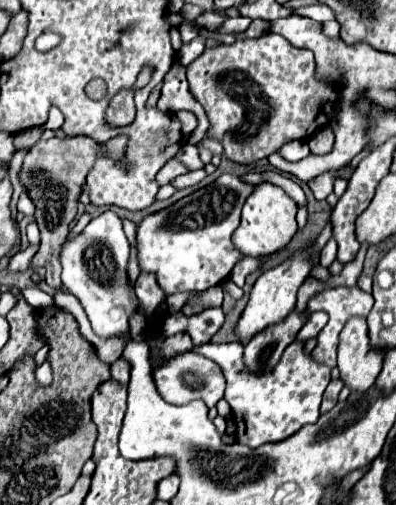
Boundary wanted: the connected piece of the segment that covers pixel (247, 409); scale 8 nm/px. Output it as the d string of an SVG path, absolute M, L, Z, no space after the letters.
M294 341L282 353L278 365L270 371L250 371L244 365L240 343L206 343L196 349L204 357L216 361L228 381L224 399L230 403L236 421L236 441L252 449L264 443L278 443L294 435L300 427L316 423L320 417L320 401L326 385L330 383L330 367L316 363L312 355L304 351L304 341Z

